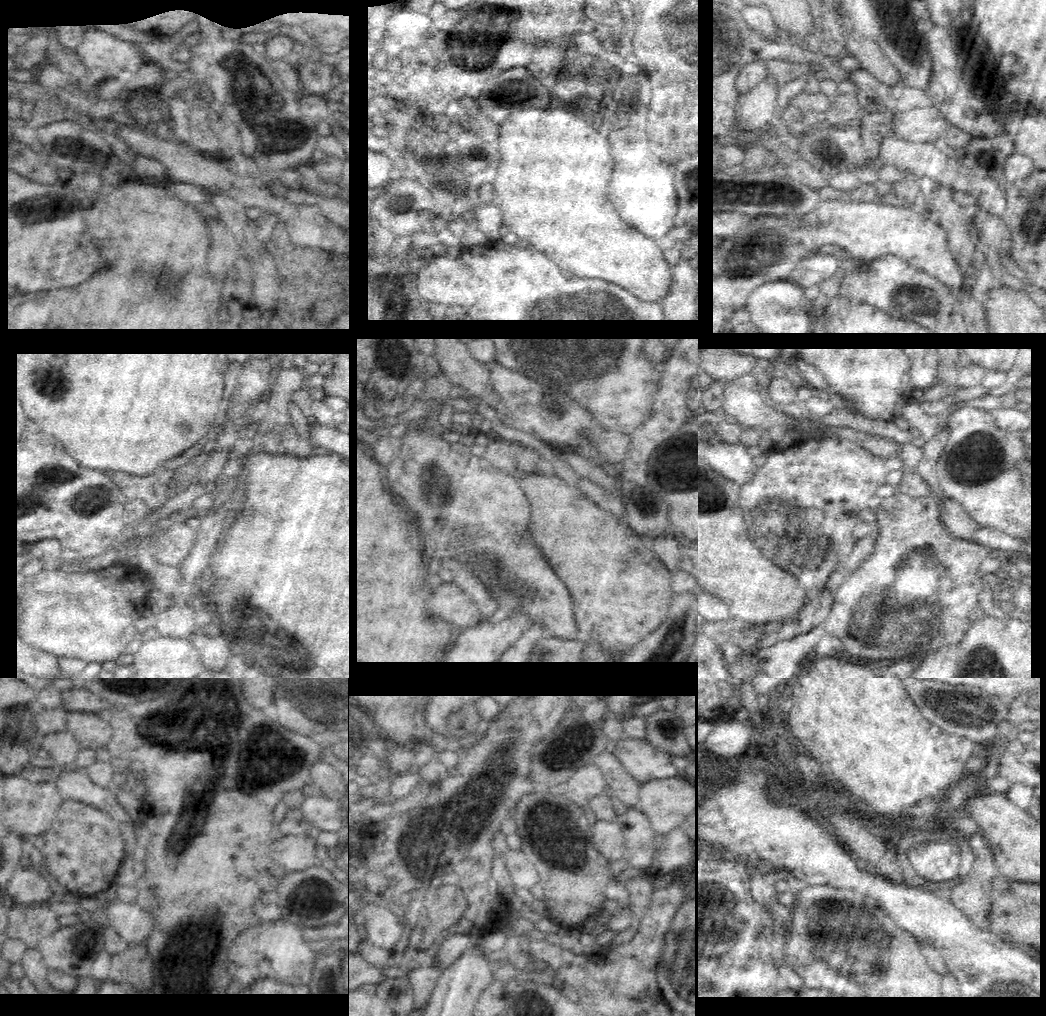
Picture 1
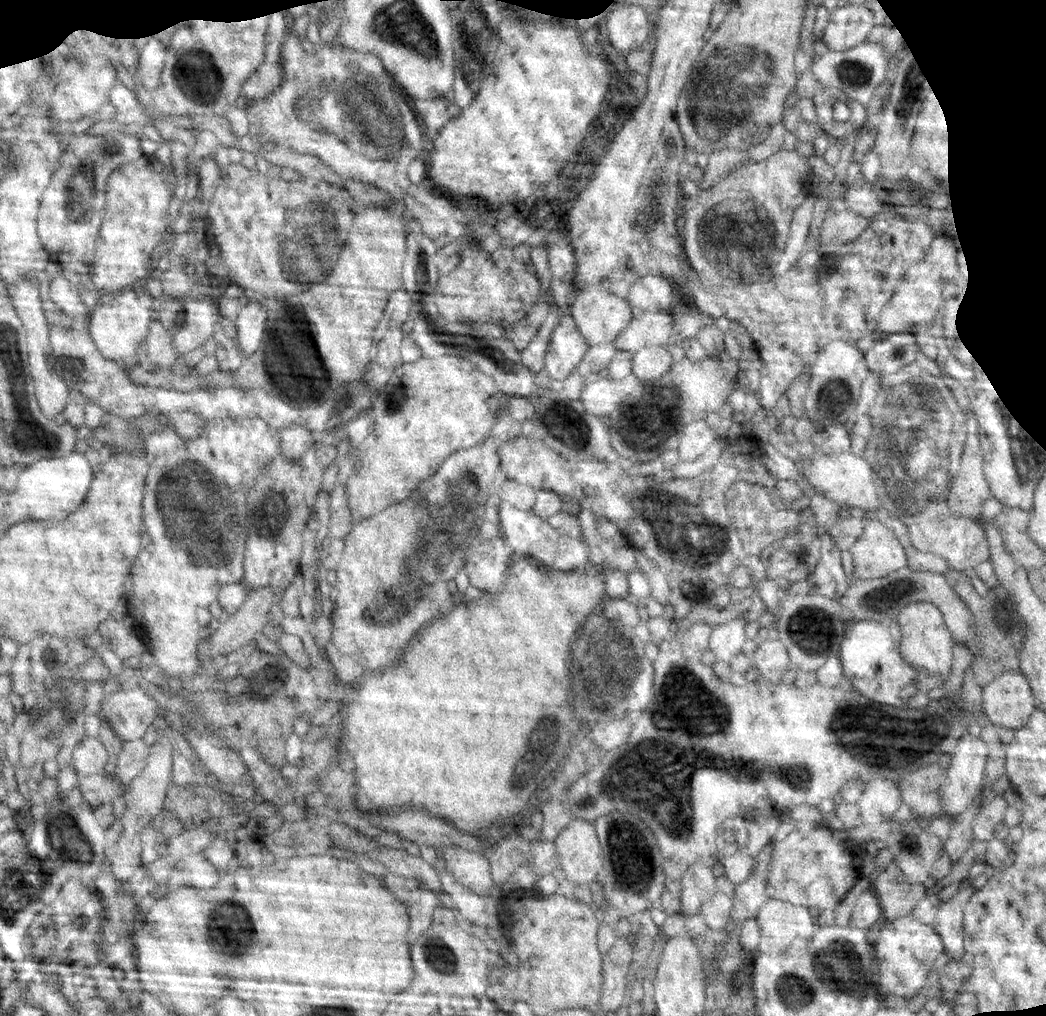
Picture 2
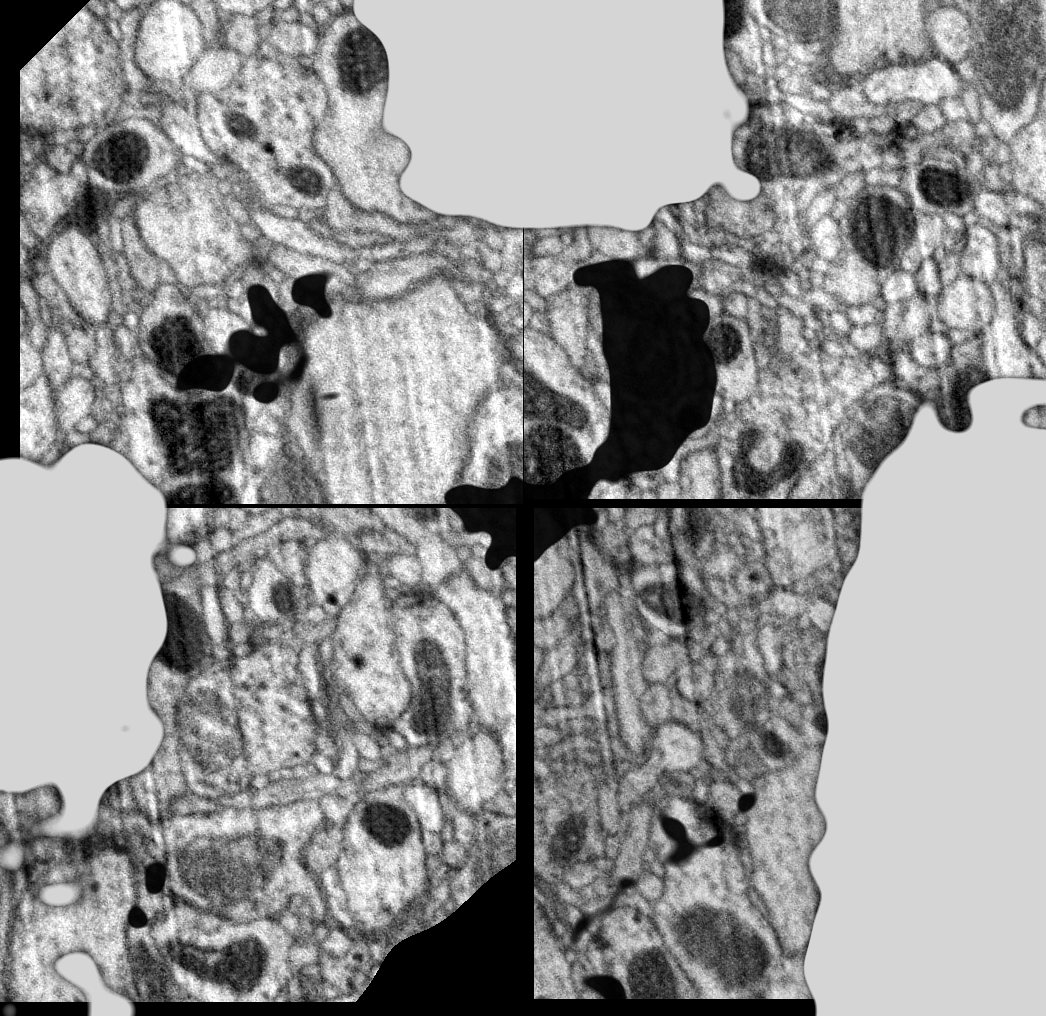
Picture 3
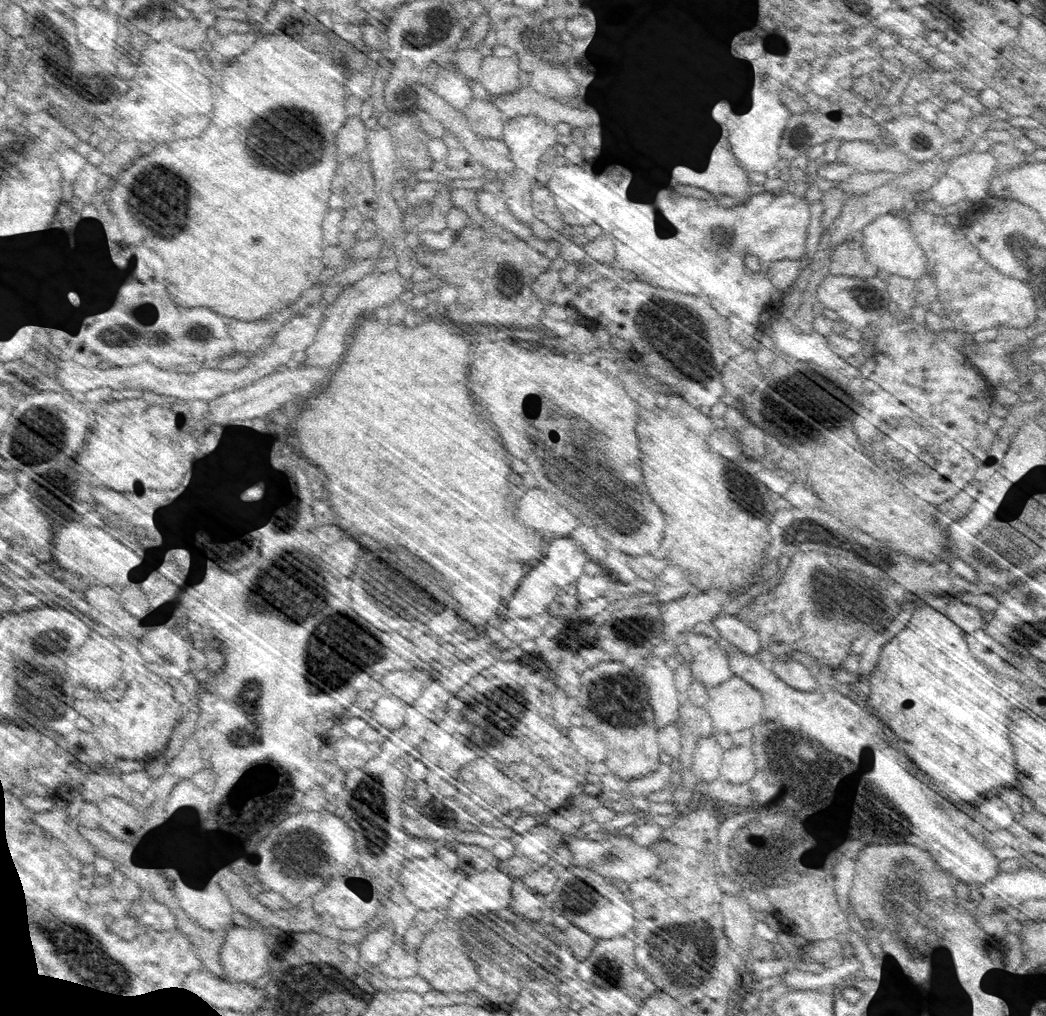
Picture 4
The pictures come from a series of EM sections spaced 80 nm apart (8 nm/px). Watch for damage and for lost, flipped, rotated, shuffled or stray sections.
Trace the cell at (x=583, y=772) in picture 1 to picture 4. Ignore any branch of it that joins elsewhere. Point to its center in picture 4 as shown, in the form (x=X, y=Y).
(x=665, y=702)

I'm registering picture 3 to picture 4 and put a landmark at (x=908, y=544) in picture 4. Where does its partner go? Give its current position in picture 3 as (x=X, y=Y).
(x=145, y=805)

